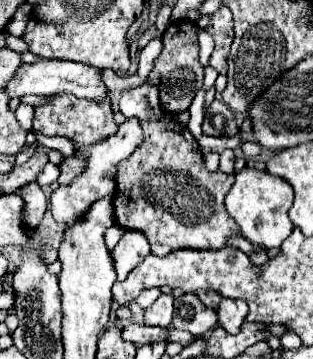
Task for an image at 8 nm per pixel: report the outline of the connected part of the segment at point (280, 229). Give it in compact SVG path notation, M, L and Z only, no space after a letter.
M245 168L239 174L235 174L235 184L225 196L225 208L229 216L237 222L241 236L265 250L279 248L281 242L291 234L293 224L287 216L291 204L293 204L293 188L285 184L285 180L255 168Z

